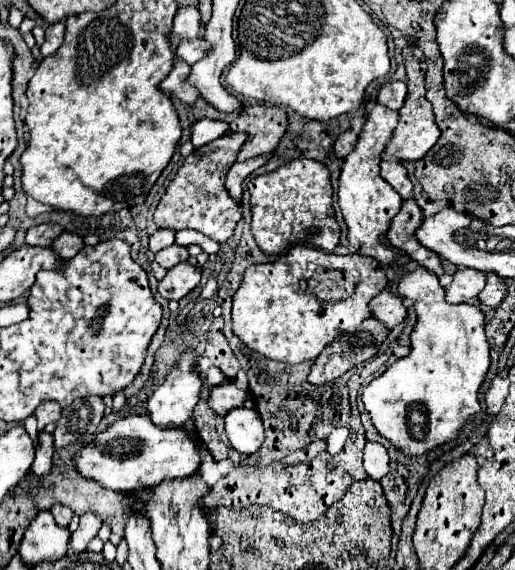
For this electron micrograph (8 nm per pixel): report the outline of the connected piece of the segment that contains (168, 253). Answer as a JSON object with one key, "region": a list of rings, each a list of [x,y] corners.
{"region":[[[172,244],[172,246],[164,248],[164,250],[160,250],[160,252],[154,256],[154,260],[156,260],[162,268],[168,270],[168,268],[172,268],[172,266],[176,266],[176,264],[188,260],[188,250],[186,250],[184,246]]]}

